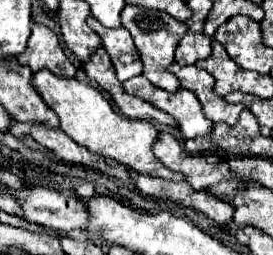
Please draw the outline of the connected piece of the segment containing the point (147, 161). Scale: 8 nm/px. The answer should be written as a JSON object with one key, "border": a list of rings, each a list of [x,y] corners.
{"border":[[[41,69],[33,73],[31,85],[35,85],[37,93],[43,97],[43,101],[53,109],[61,121],[61,129],[79,145],[87,147],[93,153],[101,153],[105,157],[115,159],[117,163],[135,169],[141,175],[149,177],[163,177],[171,181],[181,181],[183,177],[169,171],[151,151],[151,145],[157,137],[157,129],[151,121],[141,121],[141,119],[129,119],[125,115],[117,115],[107,97],[93,85],[73,79],[63,79],[47,69]]]}

